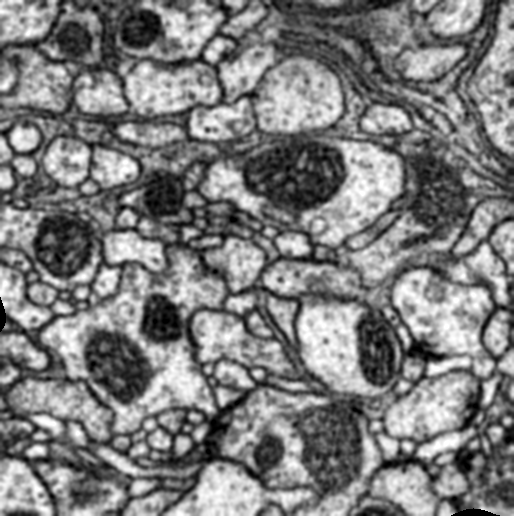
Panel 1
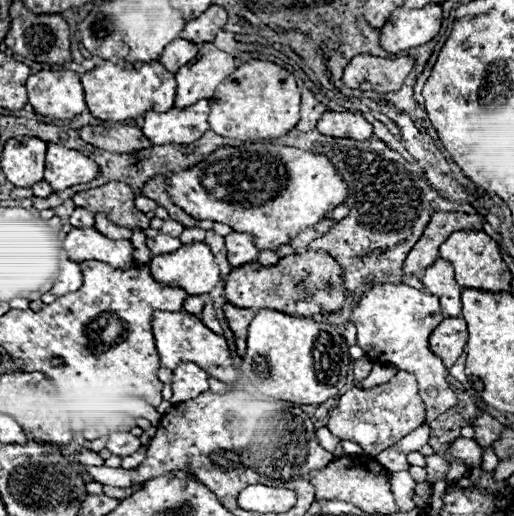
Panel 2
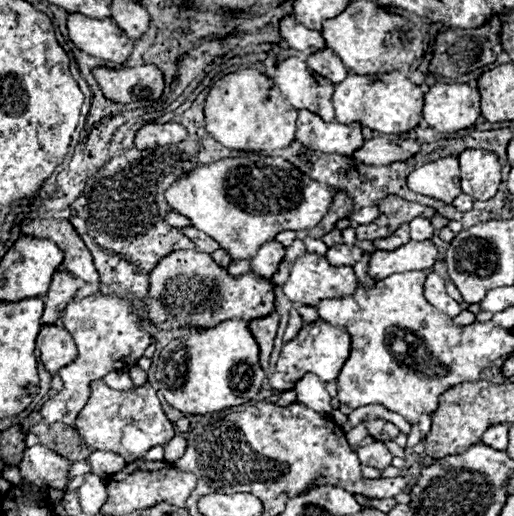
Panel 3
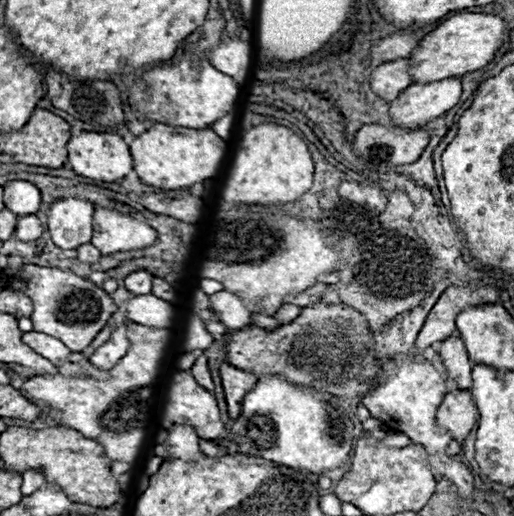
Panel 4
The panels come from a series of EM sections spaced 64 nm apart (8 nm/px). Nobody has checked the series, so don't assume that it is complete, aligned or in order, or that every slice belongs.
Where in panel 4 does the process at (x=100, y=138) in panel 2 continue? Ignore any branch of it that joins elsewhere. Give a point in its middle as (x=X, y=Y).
(x=190, y=209)

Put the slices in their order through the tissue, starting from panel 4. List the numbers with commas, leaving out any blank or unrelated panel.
4, 3, 2, 1

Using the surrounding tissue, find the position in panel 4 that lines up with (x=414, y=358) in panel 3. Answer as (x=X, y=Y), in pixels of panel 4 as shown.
(x=137, y=410)

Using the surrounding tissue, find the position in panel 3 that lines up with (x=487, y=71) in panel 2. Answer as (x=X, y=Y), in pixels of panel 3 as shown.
(x=19, y=76)

